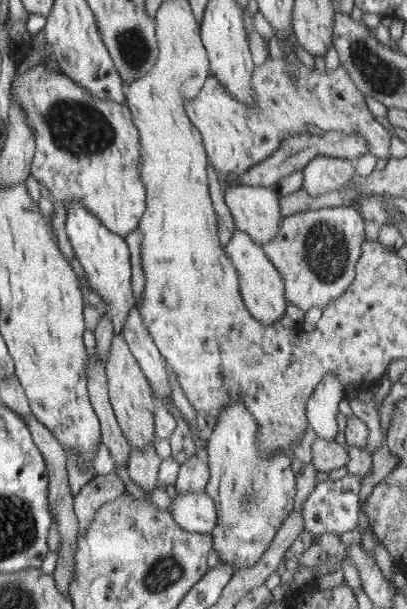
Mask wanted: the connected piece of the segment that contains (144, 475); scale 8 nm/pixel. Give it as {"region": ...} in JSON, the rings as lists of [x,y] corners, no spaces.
{"region":[[[153,444],[153,448],[135,448],[135,446],[131,446],[128,473],[131,480],[137,486],[141,486],[147,494],[151,494],[157,489],[161,461],[162,458],[159,456],[155,444]]]}

